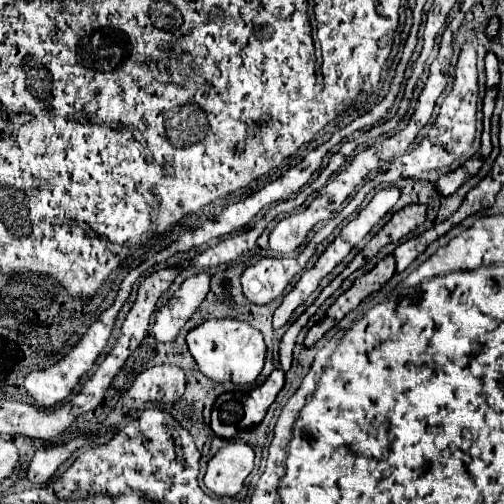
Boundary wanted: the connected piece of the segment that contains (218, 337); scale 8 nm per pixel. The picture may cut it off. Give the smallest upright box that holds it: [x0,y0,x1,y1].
[186,319,266,383]

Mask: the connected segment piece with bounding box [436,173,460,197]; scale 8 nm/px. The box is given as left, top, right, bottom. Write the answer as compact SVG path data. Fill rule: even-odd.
M450 173L448 175L444 175L444 177L440 177L438 181L436 181L436 191L440 193L440 195L450 195L450 193L454 193L456 189L458 189L460 185L454 185L454 181L450 181Z

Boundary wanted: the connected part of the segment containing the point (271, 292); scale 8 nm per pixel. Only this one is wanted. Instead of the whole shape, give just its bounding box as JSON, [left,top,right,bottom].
[240,188,366,305]

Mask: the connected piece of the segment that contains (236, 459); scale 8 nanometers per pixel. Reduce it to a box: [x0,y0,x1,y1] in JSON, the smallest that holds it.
[204,441,254,497]

